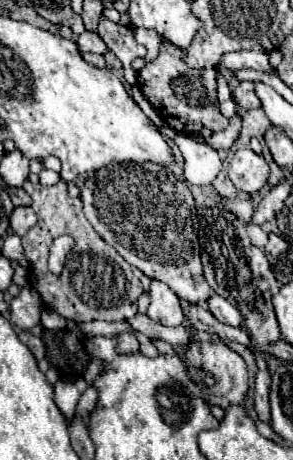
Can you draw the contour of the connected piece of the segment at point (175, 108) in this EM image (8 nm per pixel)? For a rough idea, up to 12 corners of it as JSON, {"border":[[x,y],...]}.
{"border":[[167,39],[139,87],[179,133],[229,127],[217,69],[189,69]]}

